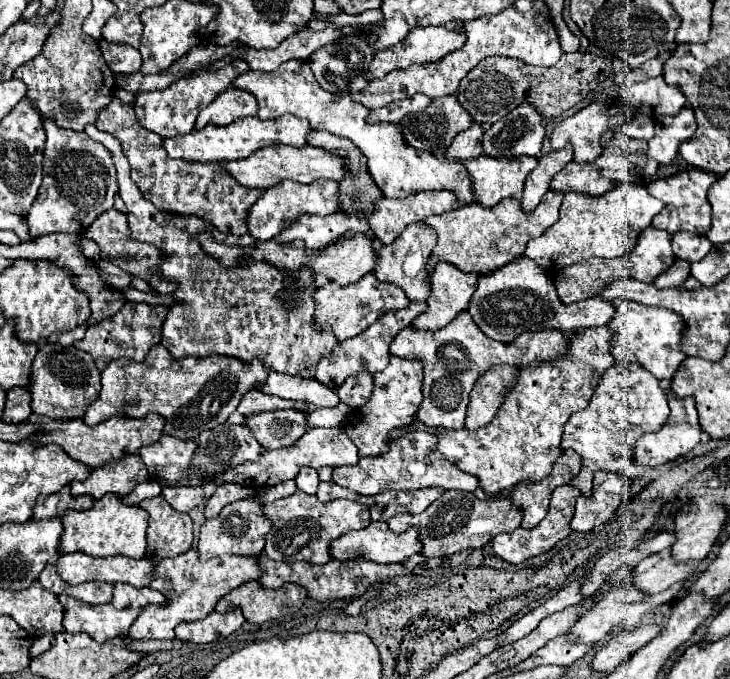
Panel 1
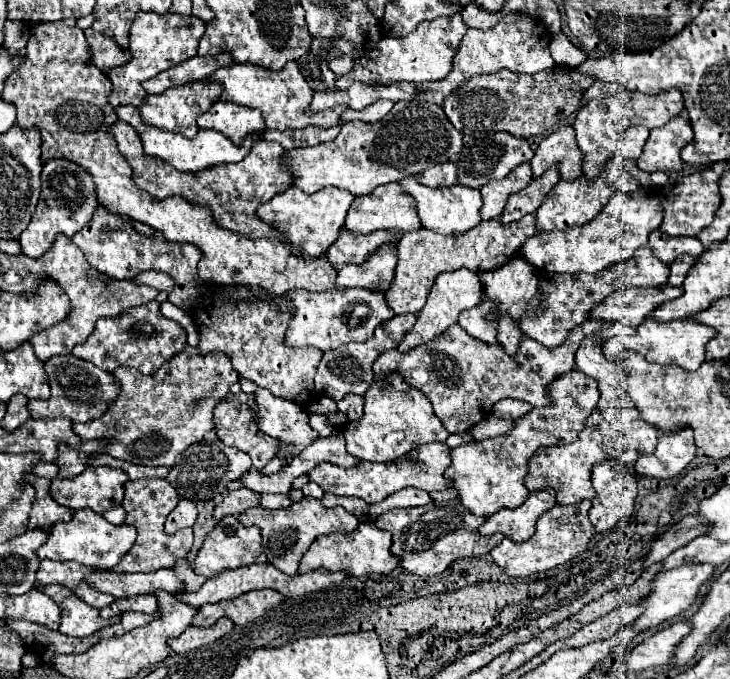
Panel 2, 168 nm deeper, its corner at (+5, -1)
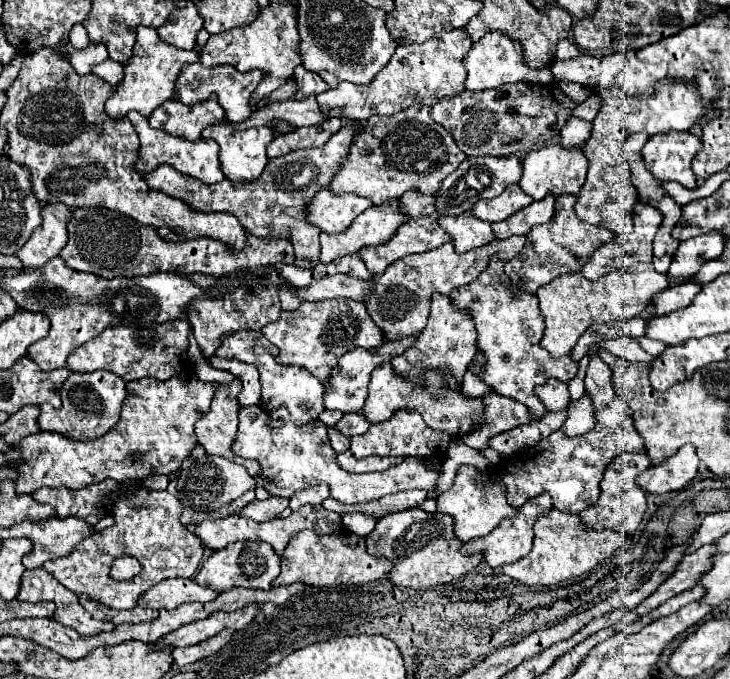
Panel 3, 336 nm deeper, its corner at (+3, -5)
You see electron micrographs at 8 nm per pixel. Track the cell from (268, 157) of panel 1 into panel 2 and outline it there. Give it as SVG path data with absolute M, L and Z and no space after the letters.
M412 99L412 101L398 101L390 109L390 115L384 115L378 123L352 121L352 123L342 125L340 135L330 143L286 151L286 163L294 175L294 187L306 193L316 193L324 187L340 187L340 189L350 191L352 195L368 195L378 185L386 185L390 181L400 181L410 175L418 175L426 167L432 167L434 163L446 163L454 159L462 151L462 147L464 147L462 133L454 129L454 125L446 119L440 105Z

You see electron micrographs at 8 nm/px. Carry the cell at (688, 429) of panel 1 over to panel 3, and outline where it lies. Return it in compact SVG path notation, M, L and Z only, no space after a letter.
M684 445L672 457L652 465L638 475L638 485L650 493L668 493L684 489L698 471L698 455L692 445Z

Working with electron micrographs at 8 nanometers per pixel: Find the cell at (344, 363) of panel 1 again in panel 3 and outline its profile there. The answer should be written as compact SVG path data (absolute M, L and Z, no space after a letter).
M390 341L390 343L384 343L384 345L374 347L374 349L360 349L360 347L356 347L352 351L344 353L342 359L338 359L336 367L330 371L330 377L328 377L328 389L324 393L326 409L338 409L342 413L362 411L364 401L368 397L368 381L370 381L372 369L378 367L380 363L386 363L392 357L400 355L402 349L404 349L402 343L406 343L406 341Z

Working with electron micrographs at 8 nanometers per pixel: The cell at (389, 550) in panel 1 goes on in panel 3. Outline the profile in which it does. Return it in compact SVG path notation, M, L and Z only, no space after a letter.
M300 531L292 537L284 551L282 571L272 585L292 585L306 583L314 587L328 585L362 585L370 581L378 581L388 575L392 563L384 557L374 557L366 551L366 539L354 535L350 531L342 531L340 535L316 535L314 531Z

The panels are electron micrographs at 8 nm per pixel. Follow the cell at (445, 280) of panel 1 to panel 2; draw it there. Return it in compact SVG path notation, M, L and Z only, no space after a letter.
M456 269L456 271L450 271L450 273L440 273L436 277L436 283L434 287L430 289L430 295L428 295L428 301L424 305L424 309L420 311L418 315L418 321L414 325L414 329L410 333L406 333L406 337L402 339L402 343L398 345L398 351L410 351L422 343L428 343L432 339L436 339L438 335L442 335L452 323L458 321L458 315L464 311L464 309L472 309L480 303L480 297L482 297L482 283L478 279L476 273L468 271L468 269Z

